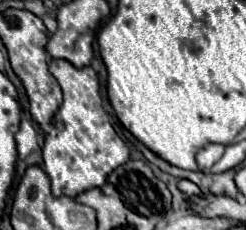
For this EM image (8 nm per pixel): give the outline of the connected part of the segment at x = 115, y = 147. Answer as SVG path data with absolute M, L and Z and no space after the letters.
M51 59L49 71L61 85L63 103L53 117L51 131L45 135L45 173L51 179L51 191L55 197L77 197L87 189L101 187L107 181L107 175L129 159L129 147L109 123L109 115L105 113L99 95L99 77L93 67L75 67L65 59Z

